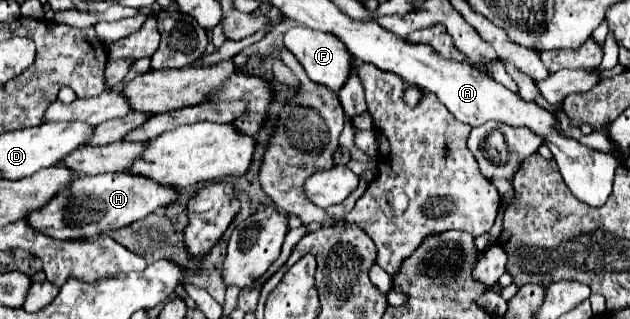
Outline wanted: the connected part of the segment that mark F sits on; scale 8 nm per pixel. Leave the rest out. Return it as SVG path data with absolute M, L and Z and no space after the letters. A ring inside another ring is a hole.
M294 25L284 35L284 47L302 63L302 67L306 69L306 73L312 81L322 83L322 85L330 87L332 91L340 91L340 87L344 85L344 81L350 73L350 59L352 57L336 35L314 31L310 27L302 27L302 25Z

